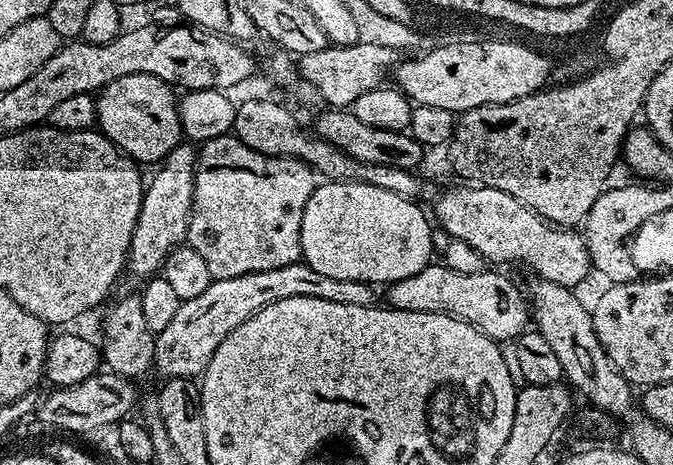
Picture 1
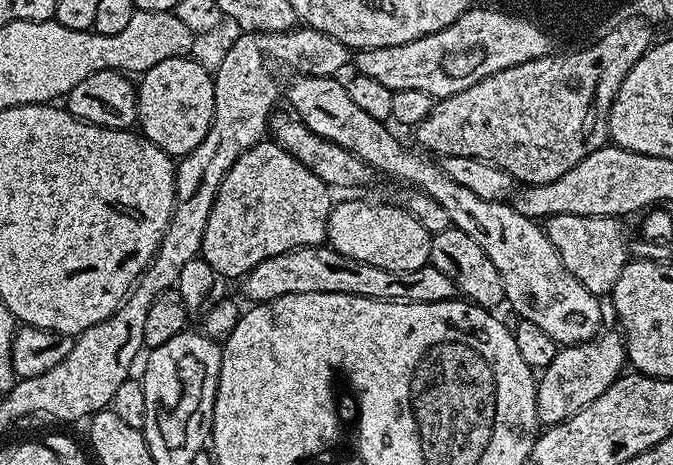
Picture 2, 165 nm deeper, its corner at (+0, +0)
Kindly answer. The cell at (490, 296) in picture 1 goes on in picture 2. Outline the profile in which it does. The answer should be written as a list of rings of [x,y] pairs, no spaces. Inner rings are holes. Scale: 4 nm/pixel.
[[[317,246],[314,248],[295,248],[286,254],[278,254],[274,258],[266,258],[254,266],[248,275],[243,277],[244,292],[252,302],[271,302],[282,298],[286,294],[350,294],[362,298],[385,300],[395,304],[429,304],[453,299],[457,295],[454,282],[442,274],[430,262],[418,270],[382,270],[382,266],[370,266],[366,262],[358,262],[354,258],[346,258],[346,254],[338,254],[331,246]]]

